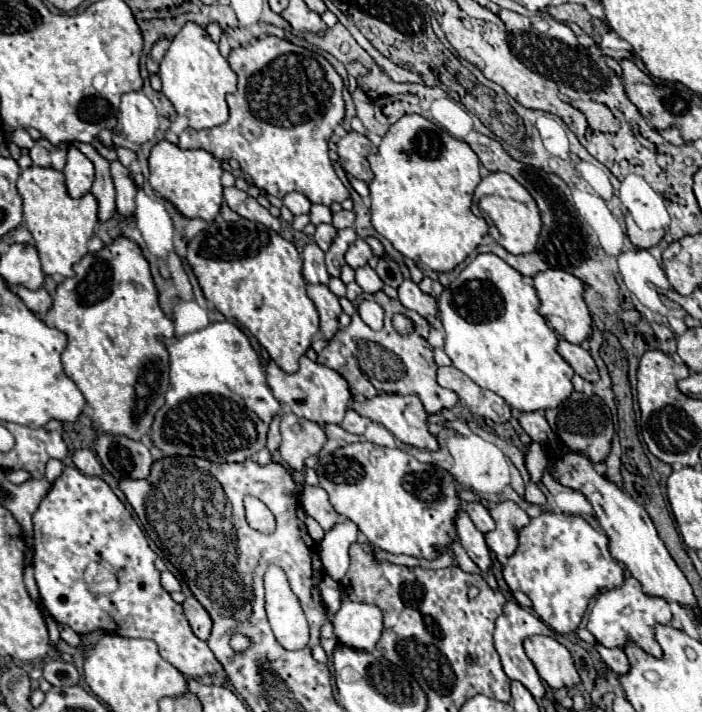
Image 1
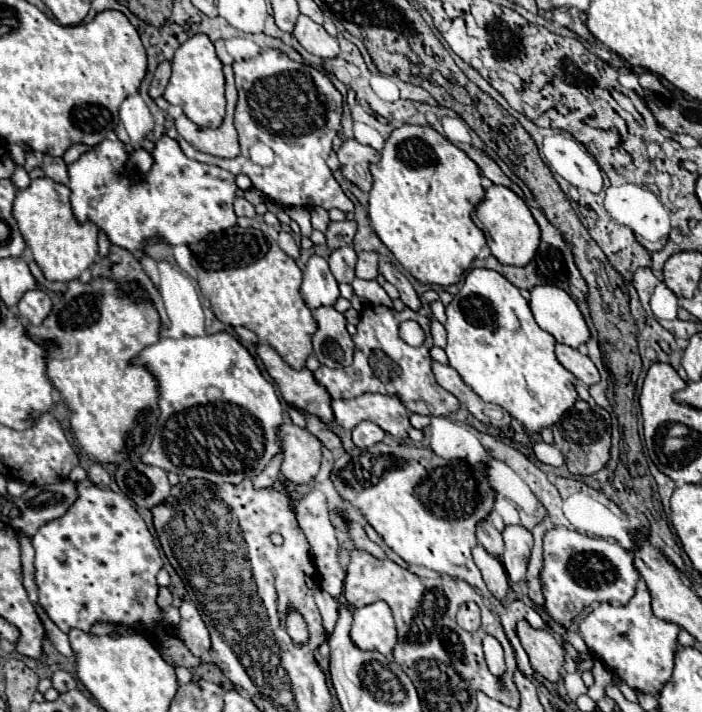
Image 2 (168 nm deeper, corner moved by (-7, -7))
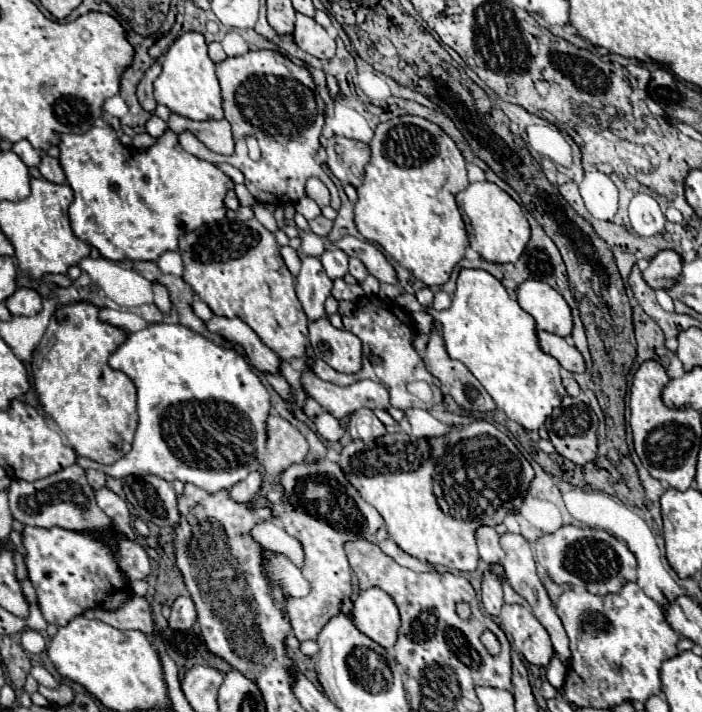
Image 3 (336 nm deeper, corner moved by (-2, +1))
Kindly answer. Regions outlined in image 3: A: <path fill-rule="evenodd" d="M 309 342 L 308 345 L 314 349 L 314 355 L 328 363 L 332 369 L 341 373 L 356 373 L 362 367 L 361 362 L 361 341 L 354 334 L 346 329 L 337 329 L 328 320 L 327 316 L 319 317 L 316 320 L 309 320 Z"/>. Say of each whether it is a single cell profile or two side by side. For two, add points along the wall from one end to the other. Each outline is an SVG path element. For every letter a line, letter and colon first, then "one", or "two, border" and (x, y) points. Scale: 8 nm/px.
A: one

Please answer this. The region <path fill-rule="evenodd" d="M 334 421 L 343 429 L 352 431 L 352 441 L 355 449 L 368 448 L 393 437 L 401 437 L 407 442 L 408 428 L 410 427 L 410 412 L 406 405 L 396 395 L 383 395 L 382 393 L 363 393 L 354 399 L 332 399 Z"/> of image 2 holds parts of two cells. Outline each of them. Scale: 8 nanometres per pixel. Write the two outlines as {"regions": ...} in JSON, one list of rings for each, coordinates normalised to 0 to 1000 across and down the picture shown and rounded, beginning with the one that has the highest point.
{"regions":[[[[517,552],[504,560],[473,560],[476,591],[489,603],[503,604],[513,591],[533,591],[554,615],[571,614],[580,621],[584,579],[564,555]]],[[[513,591],[501,605],[501,619],[506,631],[524,629],[553,617],[553,610],[533,591]]]]}

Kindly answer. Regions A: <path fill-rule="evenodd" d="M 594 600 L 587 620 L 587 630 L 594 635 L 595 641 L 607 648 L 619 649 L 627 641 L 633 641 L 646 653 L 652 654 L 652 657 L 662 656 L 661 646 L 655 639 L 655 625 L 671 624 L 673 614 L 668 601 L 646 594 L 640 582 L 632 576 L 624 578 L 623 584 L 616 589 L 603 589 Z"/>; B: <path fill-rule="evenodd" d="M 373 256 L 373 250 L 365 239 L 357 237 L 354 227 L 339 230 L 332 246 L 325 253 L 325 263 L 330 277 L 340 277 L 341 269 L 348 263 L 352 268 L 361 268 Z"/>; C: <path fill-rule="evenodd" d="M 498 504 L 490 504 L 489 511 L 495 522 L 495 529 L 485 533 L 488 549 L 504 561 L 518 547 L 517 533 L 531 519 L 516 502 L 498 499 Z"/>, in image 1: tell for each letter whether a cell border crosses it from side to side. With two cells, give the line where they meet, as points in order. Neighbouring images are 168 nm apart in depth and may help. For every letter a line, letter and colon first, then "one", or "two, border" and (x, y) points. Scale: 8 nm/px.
A: one
B: two, border (357, 237), (345, 251), (344, 260), (346, 263)
C: one

